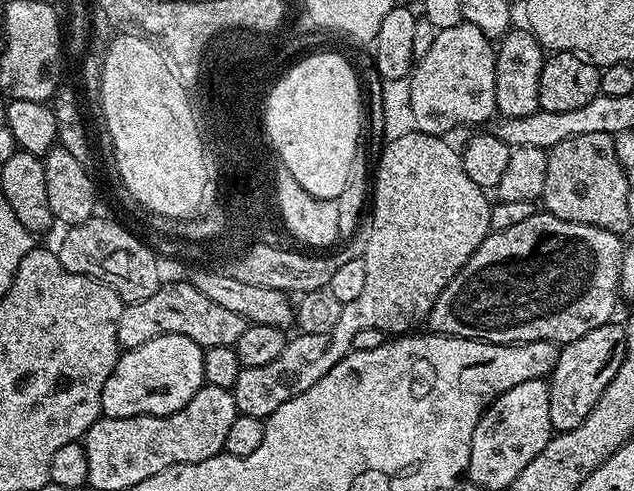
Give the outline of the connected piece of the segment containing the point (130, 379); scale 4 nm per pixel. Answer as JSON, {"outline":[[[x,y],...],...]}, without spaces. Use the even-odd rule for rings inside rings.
{"outline":[[[167,334],[146,340],[139,348],[125,350],[114,364],[114,372],[102,388],[101,415],[105,418],[126,416],[166,416],[178,412],[205,386],[205,347],[194,344],[190,336]]]}

